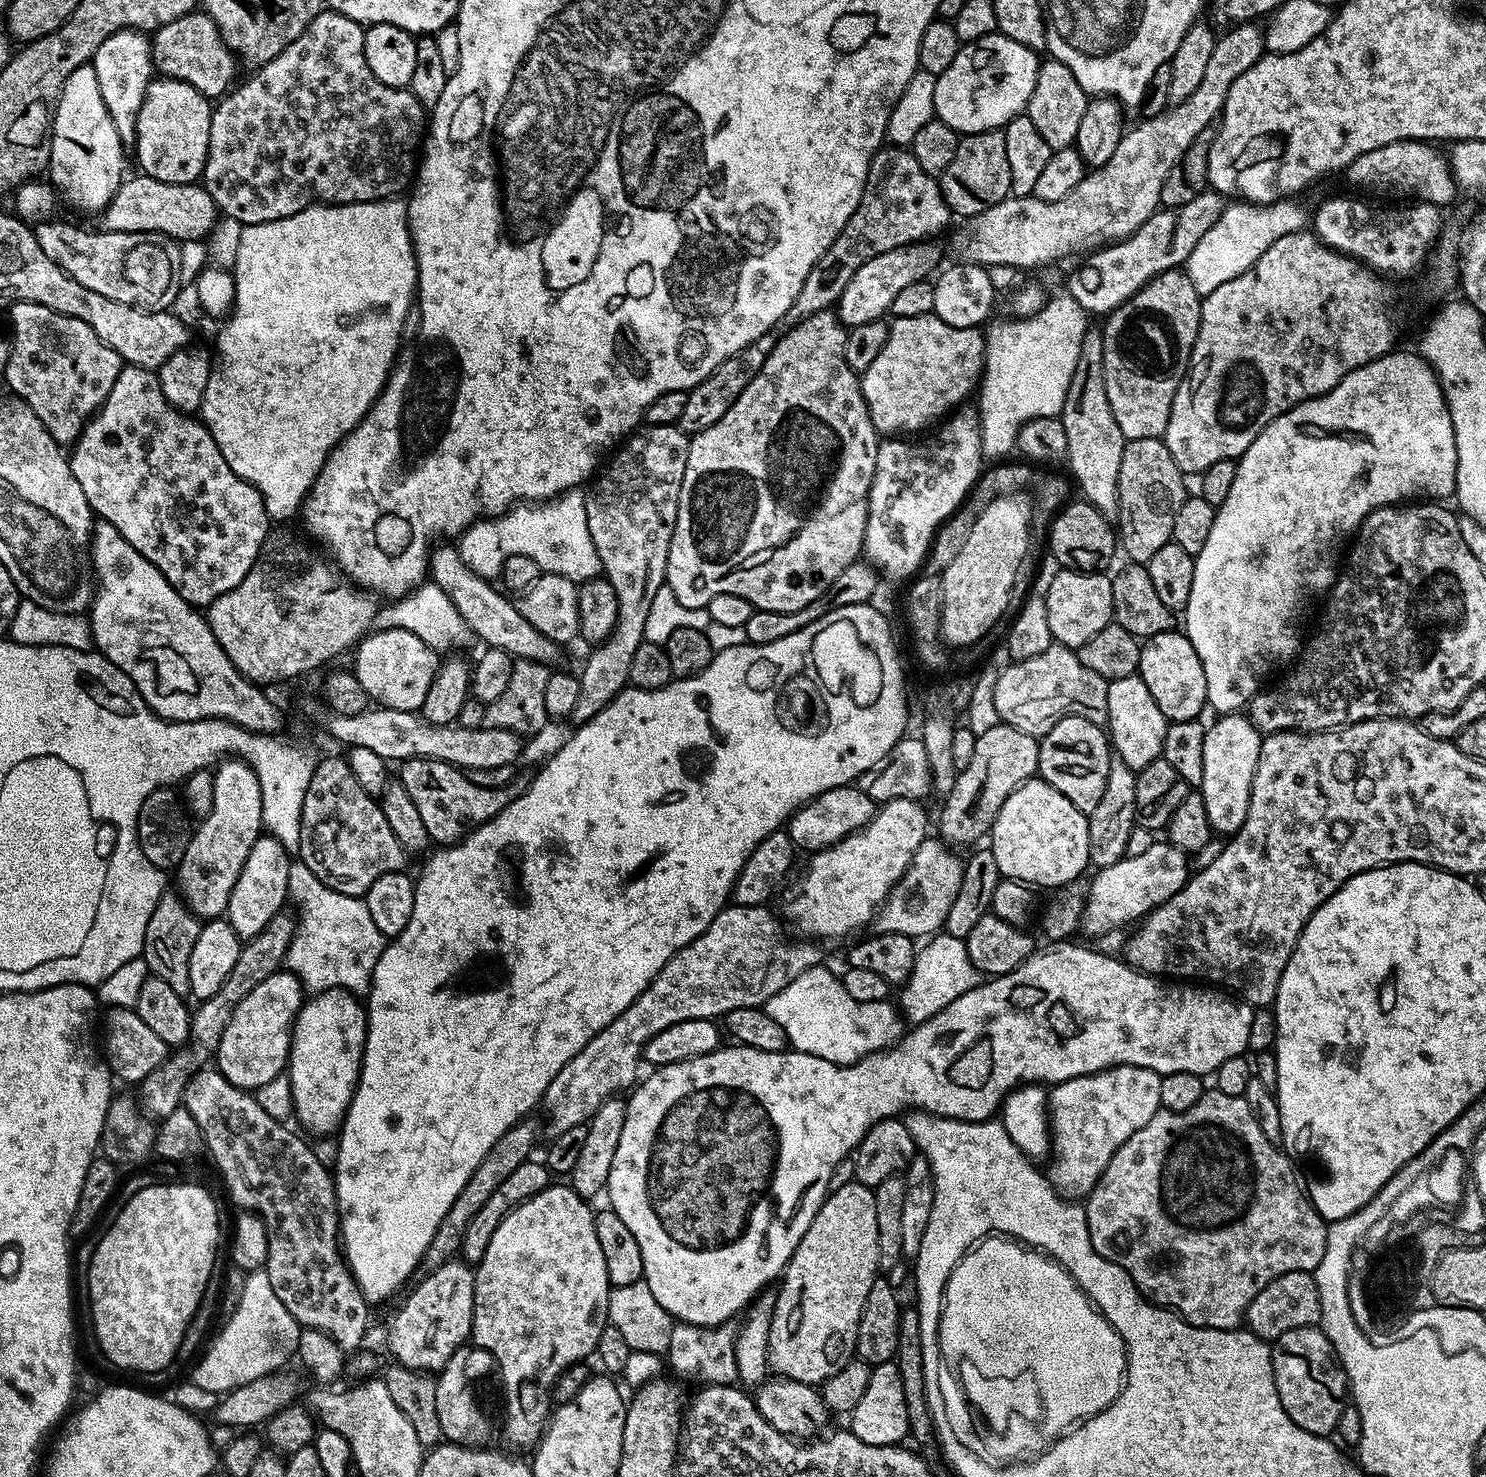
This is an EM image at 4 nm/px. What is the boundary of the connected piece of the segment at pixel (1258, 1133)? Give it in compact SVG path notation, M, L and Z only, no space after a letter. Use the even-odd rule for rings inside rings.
M1205 1090L1190 1110L1175 1112L1161 1108L1150 1122L1146 1122L1146 1126L1142 1126L1142 1130L1138 1130L1138 1134L1130 1134L1130 1138L1118 1146L1114 1158L1110 1158L1110 1166L1106 1166L1094 1190L1086 1197L1086 1218L1090 1242L1099 1256L1122 1266L1141 1295L1155 1305L1172 1309L1195 1328L1239 1329L1250 1302L1266 1285L1274 1282L1274 1278L1291 1272L1315 1273L1318 1262L1322 1262L1322 1254L1326 1254L1328 1237L1328 1224L1308 1199L1293 1161L1272 1144L1266 1134L1262 1134L1262 1126L1258 1126L1258 1118L1254 1118L1248 1101L1243 1096L1231 1096L1215 1090Z

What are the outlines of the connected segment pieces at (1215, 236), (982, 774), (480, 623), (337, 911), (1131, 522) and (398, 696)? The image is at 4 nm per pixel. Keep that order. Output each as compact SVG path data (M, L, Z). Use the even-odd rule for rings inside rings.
M1281 198L1270 204L1253 204L1251 202L1232 202L1224 212L1202 234L1202 242L1194 246L1194 254L1190 254L1186 265L1188 277L1194 282L1194 290L1200 297L1206 297L1222 282L1230 282L1230 278L1238 278L1246 270L1278 242L1278 238L1286 238L1286 234L1294 234L1305 227L1304 212L1295 204L1295 199Z
M998 723L994 726L990 726L990 730L986 730L985 732L979 733L977 735L976 741L974 742L974 754L970 758L970 766L966 766L965 768L959 769L956 773L956 781L954 782L954 786L949 790L948 793L943 797L944 800L944 809L940 812L940 832L938 832L939 839L943 840L945 844L949 846L957 846L956 844L972 844L975 845L977 842L975 840L980 840L989 835L992 831L992 827L994 826L994 822L998 818L998 810L1002 810L1002 802L1006 802L1006 798L1010 798L1010 794L1014 794L1014 790L1018 790L1018 786L1022 786L1027 782L1027 780L1033 779L1037 775L1038 772L1038 754L1040 753L1040 741L1035 736L1031 736L1030 734L1026 734L1022 730L1018 730L1014 726L1010 726L1006 723Z
M444 542L433 547L428 557L428 571L431 583L437 584L443 592L454 602L458 614L468 626L469 633L481 640L481 645L497 648L508 653L516 660L533 660L539 664L555 665L554 662L562 652L561 645L556 644L546 634L534 630L526 618L517 610L515 603L499 587L491 588L489 581L483 576L474 574L466 562L462 562L459 547Z
M299 860L290 866L289 897L298 902L295 936L287 948L285 967L295 973L312 994L342 988L352 995L367 995L374 966L384 953L387 937L382 935L361 897L331 890Z
M1161 437L1138 438L1125 443L1122 470L1118 470L1118 544L1131 563L1147 565L1156 551L1172 543L1174 518L1186 495L1184 480L1185 473L1180 471L1178 462L1174 462Z
M381 628L365 635L356 644L354 654L354 671L369 701L382 708L414 713L419 713L422 702L426 702L426 690L430 690L442 663L441 657L433 648L426 646L418 634L410 634L410 630L401 628Z

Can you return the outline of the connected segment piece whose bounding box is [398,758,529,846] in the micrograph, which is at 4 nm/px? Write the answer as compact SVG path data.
M406 760L399 765L398 778L410 794L418 815L426 825L429 841L440 846L455 844L468 833L494 818L515 796L520 796L528 787L529 777L517 775L509 784L501 788L487 788L470 782L461 769L441 760Z

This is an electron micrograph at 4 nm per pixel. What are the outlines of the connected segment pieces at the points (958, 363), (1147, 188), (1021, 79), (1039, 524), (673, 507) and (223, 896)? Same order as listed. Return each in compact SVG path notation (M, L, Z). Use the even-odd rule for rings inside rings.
M934 314L893 319L886 346L882 346L878 358L874 358L874 363L860 376L860 389L877 433L888 438L901 434L920 434L957 411L967 401L964 399L980 387L984 374L985 339L985 333L980 328L950 326Z
M1259 23L1238 24L1227 29L1216 41L1214 54L1206 66L1206 78L1202 78L1198 90L1194 90L1186 102L1175 104L1158 116L1141 119L1141 124L1133 128L1131 125L1125 131L1122 142L1118 142L1118 150L1114 150L1110 162L1101 168L1091 169L1078 182L1078 186L1066 194L1066 198L1058 198L1058 202L1042 202L1034 195L1010 194L1002 202L990 206L990 210L971 217L956 240L956 252L960 255L957 257L965 264L997 264L1012 266L1017 270L1040 268L1043 264L1056 264L1067 256L1079 257L1101 246L1133 236L1161 207L1162 186L1166 178L1170 178L1170 170L1174 170L1183 161L1186 150L1190 150L1198 134L1217 123L1224 110L1226 94L1230 94L1230 86L1234 86L1237 78L1246 74L1246 70L1250 70L1250 66L1254 66L1254 62L1258 62L1265 52L1264 30Z
M999 34L964 44L958 50L958 58L936 78L935 119L946 122L946 126L961 134L1003 129L1027 109L1041 63L1041 57L1033 48Z
M1008 462L993 463L996 464L993 468L985 467L968 497L964 499L963 504L941 524L926 557L926 568L936 572L935 574L943 574L947 570L950 562L954 562L954 558L958 558L958 550L962 550L962 546L966 546L966 538L970 538L970 530L974 530L974 522L978 522L978 518L986 510L986 506L990 506L990 502L994 502L999 496L1009 496L1012 492L1027 494L1032 501L1032 534L1028 546L1027 562L1018 570L1018 574L1014 578L1014 586L1008 595L1008 612L1015 614L1019 612L1033 591L1038 571L1037 565L1042 559L1040 547L1042 549L1045 547L1048 530L1052 526L1052 519L1065 504L1069 503L1068 484L1070 488L1070 480L1067 475L1064 475L1065 477L1059 476L1056 473L1059 471L1049 470L1047 467L1037 466L1031 462L1004 463Z
M674 424L641 427L615 449L614 455L595 477L591 485L592 493L589 491L585 495L586 522L590 525L590 538L594 538L594 550L598 550L602 576L610 582L610 586L614 586L614 594L618 598L618 622L612 633L591 649L592 653L584 660L584 669L579 669L578 703L570 717L573 725L579 726L594 718L594 714L602 711L619 692L629 687L630 661L634 659L638 646L646 642L646 622L650 618L654 598L668 579L666 566L670 538L674 538L674 526L678 518L682 478L686 474L686 458L690 454L689 439L689 433Z
M239 758L221 760L215 765L212 781L214 802L207 816L195 825L190 846L174 869L174 884L184 905L204 922L221 919L227 913L234 882L238 882L238 874L242 874L242 866L246 866L250 849L264 827L258 774L247 762Z

